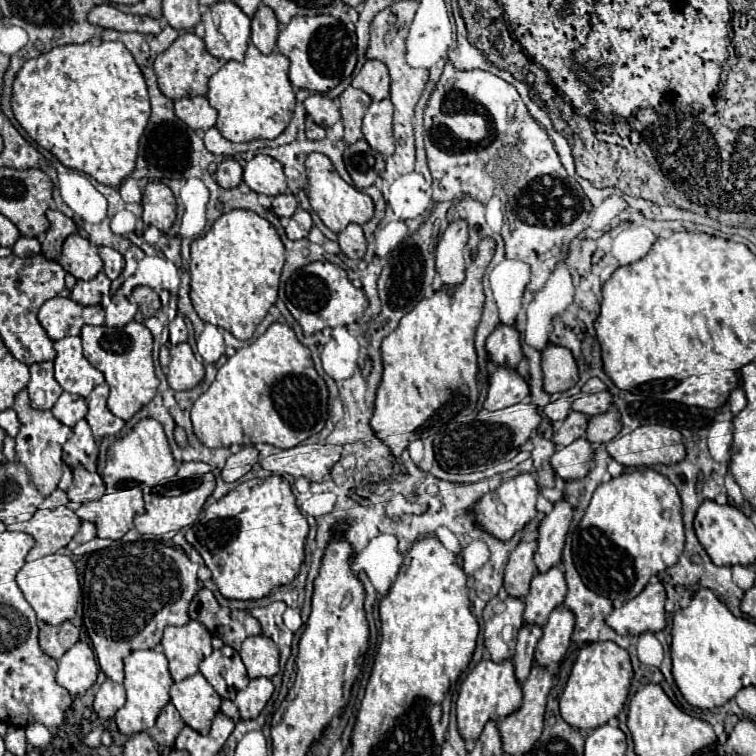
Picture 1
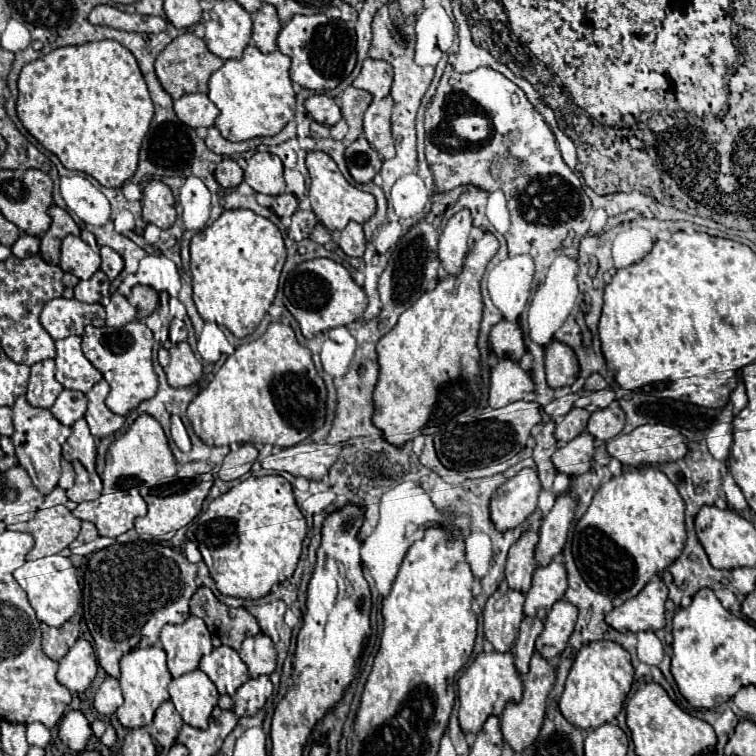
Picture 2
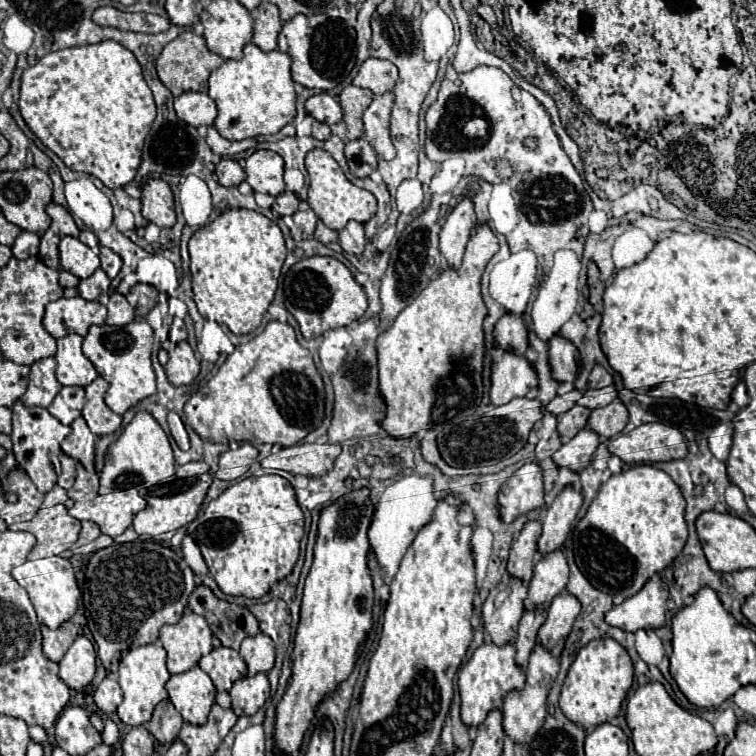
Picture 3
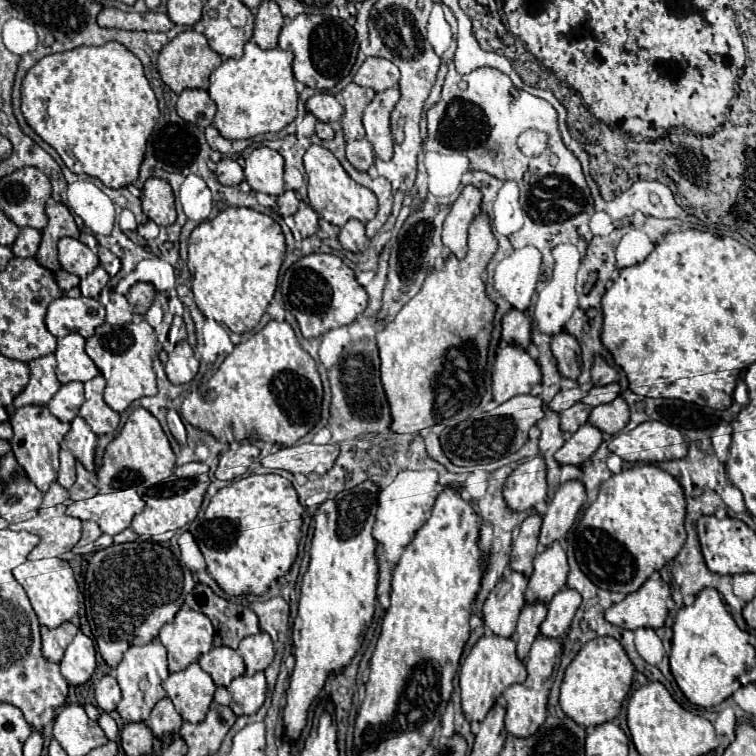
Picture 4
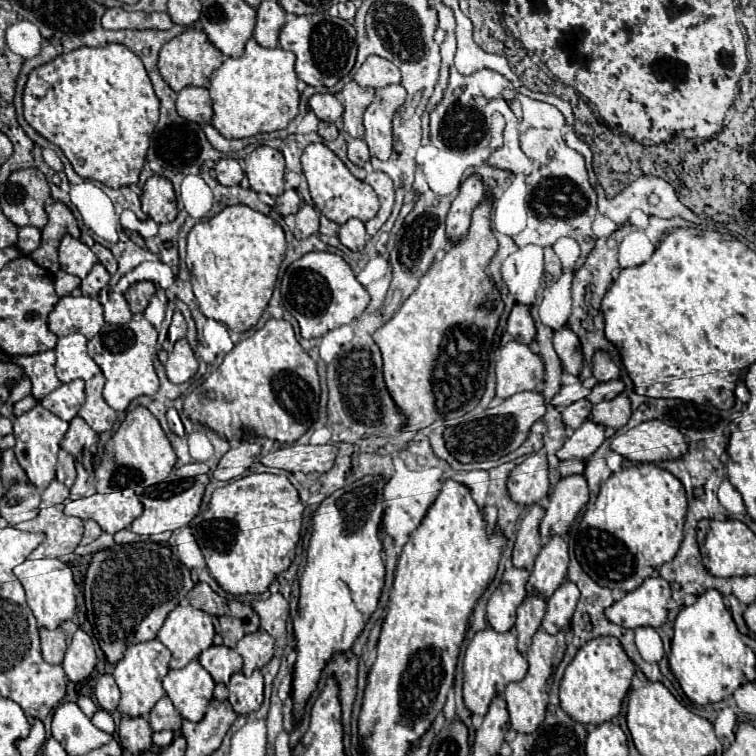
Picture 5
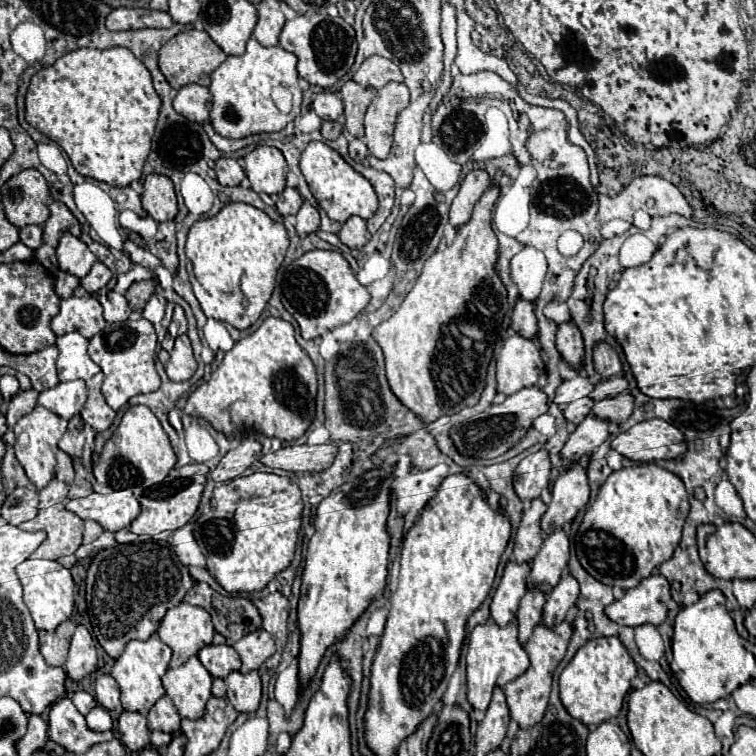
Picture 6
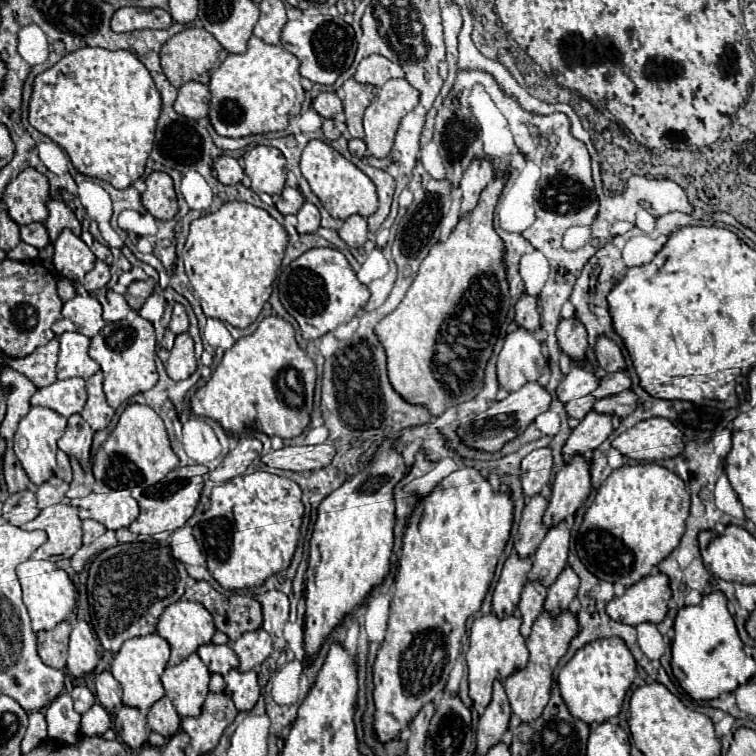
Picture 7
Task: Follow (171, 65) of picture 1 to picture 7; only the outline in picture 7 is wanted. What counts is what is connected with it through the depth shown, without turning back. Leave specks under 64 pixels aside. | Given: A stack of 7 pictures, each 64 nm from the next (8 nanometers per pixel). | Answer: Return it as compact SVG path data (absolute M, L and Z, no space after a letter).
M194 26L194 28L186 28L186 30L174 34L162 46L160 62L162 62L162 70L164 70L166 78L170 80L170 84L176 86L176 88L180 88L182 84L186 84L190 80L208 84L212 70L218 68L226 60L226 56L228 56L228 52L220 46L220 42L210 32L206 32L204 28L196 28Z

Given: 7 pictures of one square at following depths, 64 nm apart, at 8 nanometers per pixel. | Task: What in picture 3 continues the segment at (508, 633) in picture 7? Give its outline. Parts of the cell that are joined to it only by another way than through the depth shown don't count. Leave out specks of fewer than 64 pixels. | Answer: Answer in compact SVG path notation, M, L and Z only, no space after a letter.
M484 642L472 654L472 658L462 666L458 676L458 690L462 698L462 720L466 726L480 726L490 710L502 706L502 698L506 692L514 688L522 688L526 684L526 676L522 668L514 660L516 650L512 644L498 646L494 642Z

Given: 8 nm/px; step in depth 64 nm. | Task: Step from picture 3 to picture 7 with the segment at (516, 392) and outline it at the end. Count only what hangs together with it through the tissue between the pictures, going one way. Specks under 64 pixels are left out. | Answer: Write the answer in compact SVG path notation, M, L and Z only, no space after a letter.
M516 328L514 332L510 332L508 336L506 336L506 340L504 340L504 346L502 346L502 352L498 354L498 382L500 382L500 386L504 388L504 390L510 390L510 392L514 392L514 390L518 390L518 388L522 388L526 382L537 382L542 373L549 372L550 379L550 370L548 368L548 362L544 358L542 353L542 342L534 336L534 332L530 332L530 330L526 330L526 328Z

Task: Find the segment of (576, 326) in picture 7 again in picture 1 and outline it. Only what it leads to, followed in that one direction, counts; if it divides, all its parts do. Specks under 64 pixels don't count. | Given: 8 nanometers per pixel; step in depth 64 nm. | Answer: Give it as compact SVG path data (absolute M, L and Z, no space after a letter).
M548 344L542 350L542 370L546 392L566 392L578 382L578 366L572 352L564 346Z

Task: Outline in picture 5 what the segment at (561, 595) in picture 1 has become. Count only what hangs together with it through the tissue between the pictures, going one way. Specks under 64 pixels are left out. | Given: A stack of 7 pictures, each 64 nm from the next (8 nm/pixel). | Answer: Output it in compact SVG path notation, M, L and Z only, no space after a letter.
M552 536L536 556L536 564L526 582L526 590L550 598L550 592L562 584L568 572L568 544L562 536Z

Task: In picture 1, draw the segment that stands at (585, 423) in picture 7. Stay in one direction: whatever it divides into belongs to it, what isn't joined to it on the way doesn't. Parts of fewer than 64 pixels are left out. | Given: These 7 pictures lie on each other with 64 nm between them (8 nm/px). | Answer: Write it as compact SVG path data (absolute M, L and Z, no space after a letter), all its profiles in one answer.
M584 438L562 446L550 458L554 472L564 480L578 480L590 472L592 466L592 444Z

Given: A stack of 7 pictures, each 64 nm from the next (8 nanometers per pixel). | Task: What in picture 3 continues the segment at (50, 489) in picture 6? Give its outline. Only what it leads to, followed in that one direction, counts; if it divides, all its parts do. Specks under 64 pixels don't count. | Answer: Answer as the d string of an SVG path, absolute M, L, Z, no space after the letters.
M54 486L48 494L46 494L46 498L44 498L44 506L56 506L56 504L64 504L68 500L68 496L66 496L66 490L64 488L60 488L60 486Z

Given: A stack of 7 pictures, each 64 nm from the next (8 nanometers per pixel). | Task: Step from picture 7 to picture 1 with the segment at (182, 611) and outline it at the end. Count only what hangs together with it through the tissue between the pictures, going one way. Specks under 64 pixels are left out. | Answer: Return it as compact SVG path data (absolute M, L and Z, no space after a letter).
M190 620L184 626L164 628L162 648L176 682L198 672L198 664L204 658L204 642L210 642L210 638L210 632L198 620Z

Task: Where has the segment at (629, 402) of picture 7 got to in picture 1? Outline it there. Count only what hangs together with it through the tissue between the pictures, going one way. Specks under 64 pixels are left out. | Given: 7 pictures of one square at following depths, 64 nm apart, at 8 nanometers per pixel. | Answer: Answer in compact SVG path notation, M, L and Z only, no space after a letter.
M610 408L604 414L596 414L590 418L588 422L588 430L586 430L586 438L592 444L606 444L610 442L618 432L622 430L622 422L620 422L620 412L616 408Z

